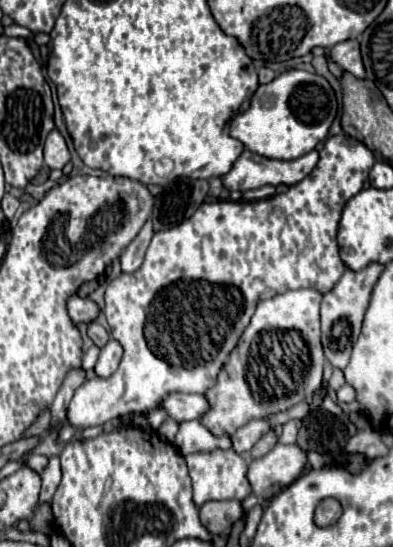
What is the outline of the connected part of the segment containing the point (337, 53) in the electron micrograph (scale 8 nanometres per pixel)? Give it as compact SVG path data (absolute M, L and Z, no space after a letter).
M358 40L340 42L338 46L334 46L330 50L330 58L342 70L354 74L356 78L364 78L364 66L362 66L362 58L360 58L360 44L358 44Z

